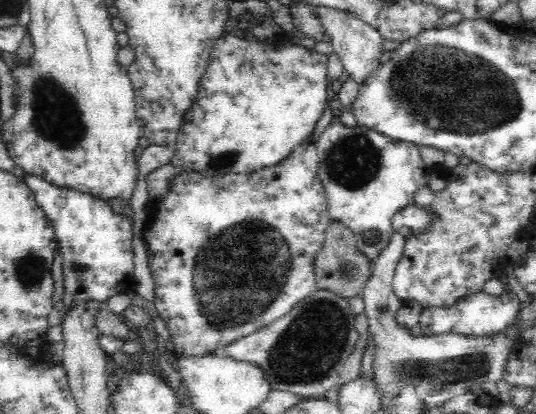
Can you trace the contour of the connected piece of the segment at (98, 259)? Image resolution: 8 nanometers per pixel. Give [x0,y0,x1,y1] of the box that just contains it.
[23,176,136,313]

